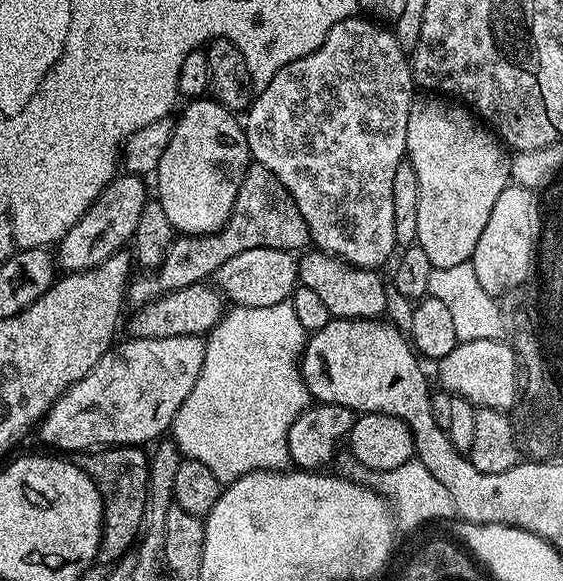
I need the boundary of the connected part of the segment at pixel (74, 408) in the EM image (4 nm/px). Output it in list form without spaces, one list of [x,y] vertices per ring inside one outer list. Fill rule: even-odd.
[[[172,335],[172,339],[130,337],[125,340],[119,340],[102,356],[100,363],[96,363],[96,367],[84,375],[84,379],[77,381],[64,395],[60,395],[60,399],[56,399],[36,429],[36,434],[44,444],[55,445],[58,451],[94,451],[99,447],[116,445],[142,447],[147,444],[145,441],[157,442],[163,436],[161,433],[173,426],[180,403],[188,399],[188,391],[196,387],[200,367],[204,367],[205,340],[192,335]]]

